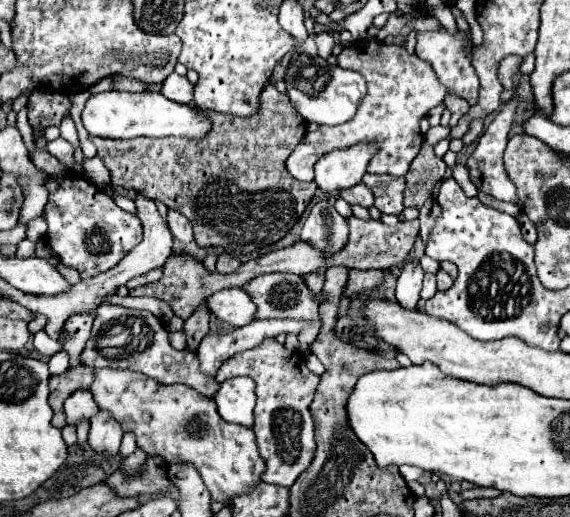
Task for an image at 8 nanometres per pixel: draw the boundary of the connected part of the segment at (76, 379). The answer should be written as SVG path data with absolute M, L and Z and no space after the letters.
M85 364L69 368L67 372L49 378L49 388L51 388L49 404L53 408L53 420L51 420L53 426L57 428L65 426L65 414L63 414L65 398L69 398L77 390L91 386L93 380L95 380L95 368L85 366Z

